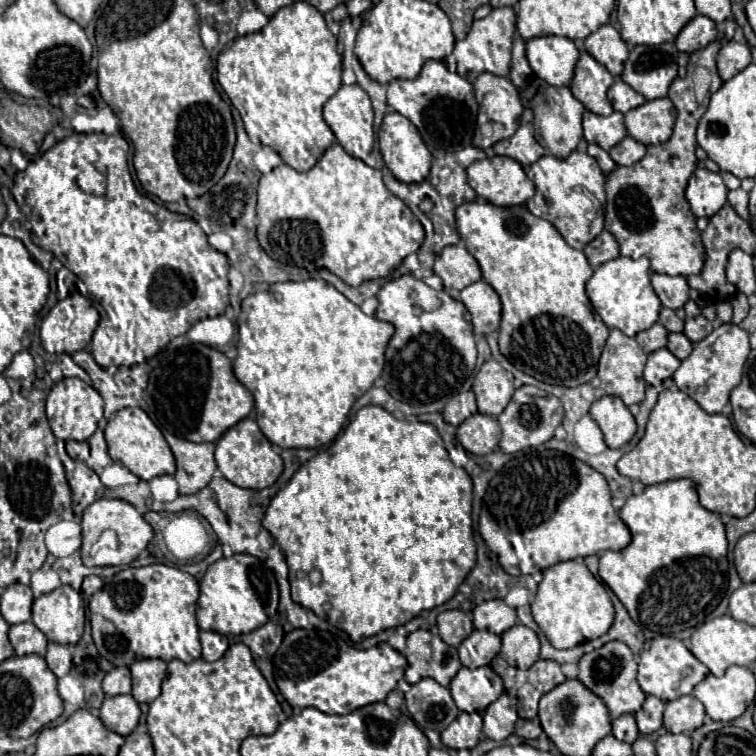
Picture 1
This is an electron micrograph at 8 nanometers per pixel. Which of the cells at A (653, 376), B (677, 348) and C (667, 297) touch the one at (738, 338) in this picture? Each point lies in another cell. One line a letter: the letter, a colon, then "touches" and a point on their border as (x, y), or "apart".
A: touches (676, 369)
B: touches (689, 354)
C: apart

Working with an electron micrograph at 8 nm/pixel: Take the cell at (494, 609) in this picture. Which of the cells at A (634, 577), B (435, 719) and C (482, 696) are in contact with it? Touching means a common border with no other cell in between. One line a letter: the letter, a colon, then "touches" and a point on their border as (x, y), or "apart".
A: apart
B: apart
C: apart

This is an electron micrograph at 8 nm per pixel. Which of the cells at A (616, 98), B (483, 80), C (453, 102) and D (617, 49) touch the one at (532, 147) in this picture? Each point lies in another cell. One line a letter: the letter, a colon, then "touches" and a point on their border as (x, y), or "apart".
A: apart
B: touches (509, 136)
C: apart
D: apart

